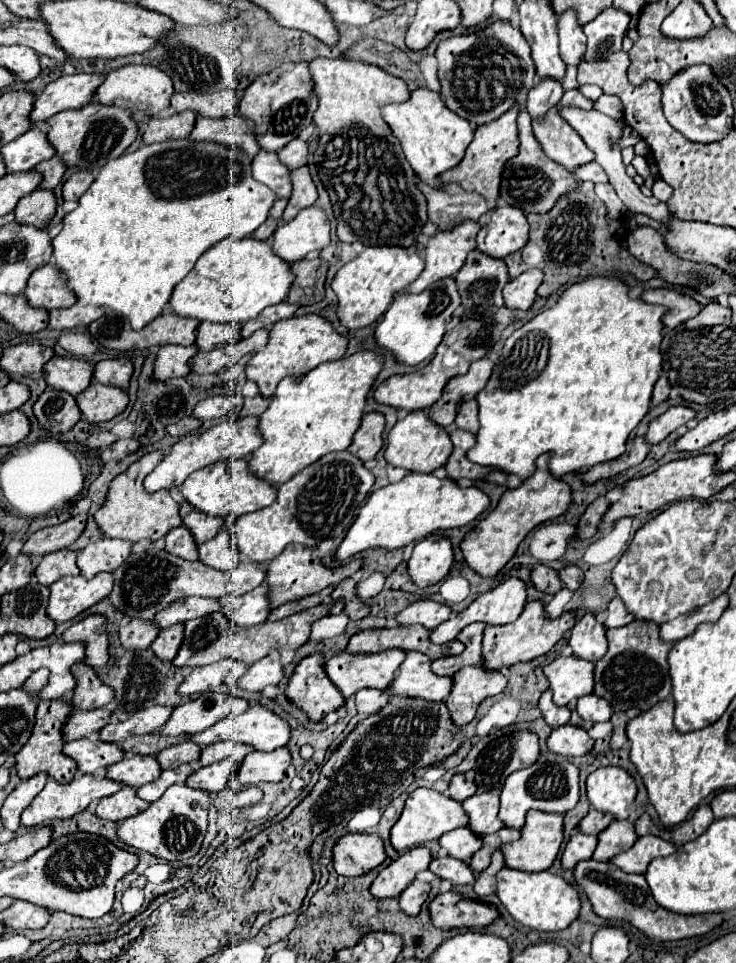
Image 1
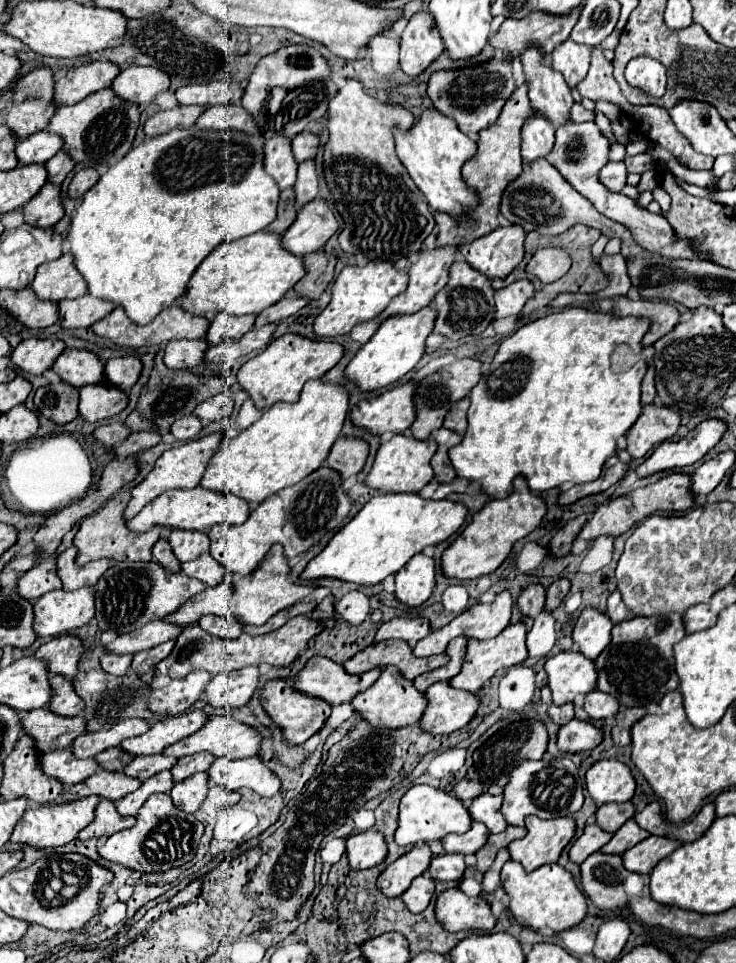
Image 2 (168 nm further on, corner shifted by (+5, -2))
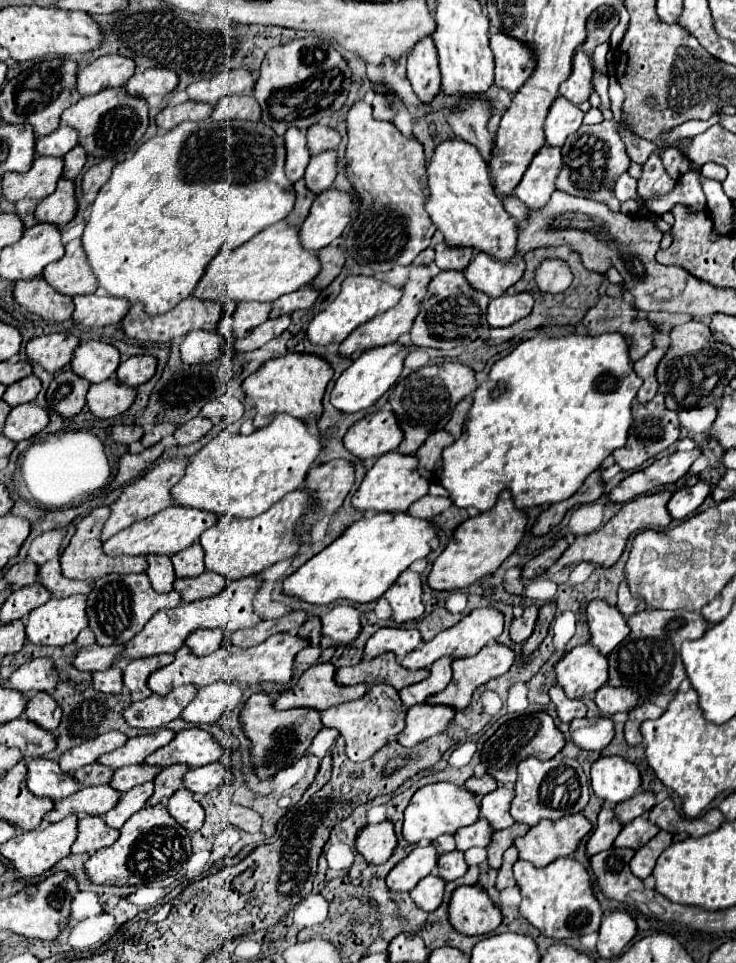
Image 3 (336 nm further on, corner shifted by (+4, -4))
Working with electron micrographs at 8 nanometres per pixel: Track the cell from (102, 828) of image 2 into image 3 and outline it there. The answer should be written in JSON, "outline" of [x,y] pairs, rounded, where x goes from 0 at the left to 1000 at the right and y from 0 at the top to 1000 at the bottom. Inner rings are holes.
{"outline":[[[114,847],[106,852],[106,868],[98,876],[98,887],[128,887],[160,872],[160,862],[144,858],[136,847]]]}

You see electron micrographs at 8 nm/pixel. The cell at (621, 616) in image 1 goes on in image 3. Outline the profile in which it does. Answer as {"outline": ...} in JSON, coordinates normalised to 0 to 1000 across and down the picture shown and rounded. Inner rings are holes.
{"outline":[[[851,602],[842,606],[842,611],[840,611],[840,633],[848,638],[848,640],[856,640],[856,638],[864,638],[864,636],[870,636],[870,633],[875,633],[878,631],[878,627],[867,621],[867,619],[861,619],[859,615],[856,615],[856,611],[853,611],[853,606],[851,606]]]}

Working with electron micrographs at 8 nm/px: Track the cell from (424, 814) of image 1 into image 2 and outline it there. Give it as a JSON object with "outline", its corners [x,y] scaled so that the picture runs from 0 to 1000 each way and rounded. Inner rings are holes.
{"outline":[[[577,814],[561,816],[550,822],[550,827],[545,829],[545,835],[542,835],[542,860],[537,864],[537,874],[542,879],[588,874],[588,872],[599,872],[602,868],[607,868],[613,864],[629,866],[637,862],[637,858],[640,858],[640,847],[626,831],[621,831],[618,827],[613,827],[602,820],[577,816]]]}

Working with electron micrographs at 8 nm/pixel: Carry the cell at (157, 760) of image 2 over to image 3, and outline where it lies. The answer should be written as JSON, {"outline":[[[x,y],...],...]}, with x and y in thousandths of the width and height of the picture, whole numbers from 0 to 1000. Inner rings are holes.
{"outline":[[[166,795],[152,804],[149,816],[160,822],[174,822],[182,816],[190,816],[196,812],[209,810],[209,806],[217,802],[220,798],[207,798],[207,795]]]}

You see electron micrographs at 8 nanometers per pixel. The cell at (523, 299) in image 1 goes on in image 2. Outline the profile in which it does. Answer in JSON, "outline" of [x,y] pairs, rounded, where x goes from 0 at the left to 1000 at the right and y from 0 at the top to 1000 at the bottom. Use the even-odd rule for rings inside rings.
{"outline":[[[702,291],[673,303],[673,330],[708,326],[713,314],[724,307],[721,291]]]}

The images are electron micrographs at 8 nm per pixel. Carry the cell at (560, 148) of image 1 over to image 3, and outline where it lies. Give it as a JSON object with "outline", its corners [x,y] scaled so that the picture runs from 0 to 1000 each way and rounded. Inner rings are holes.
{"outline":[[[837,116],[832,125],[821,125],[821,127],[807,129],[807,131],[788,131],[788,135],[783,139],[772,141],[772,145],[769,145],[766,154],[764,154],[766,174],[764,174],[764,179],[758,183],[758,197],[769,199],[774,204],[821,210],[834,220],[842,218],[842,210],[832,201],[834,189],[840,187],[842,181],[853,179],[856,168],[859,168],[853,158],[851,158],[851,152],[848,152],[845,143],[837,137],[837,131],[842,127],[840,123],[842,120]]]}

